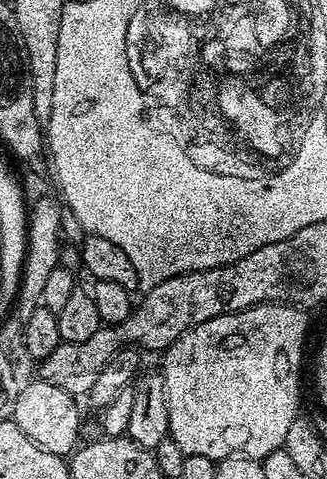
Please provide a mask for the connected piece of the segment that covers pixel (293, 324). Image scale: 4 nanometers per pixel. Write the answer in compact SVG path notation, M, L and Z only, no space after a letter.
M265 302L259 306L249 306L247 310L232 312L224 316L216 316L212 320L204 320L204 324L196 324L188 332L179 336L164 351L166 363L160 367L164 380L164 388L168 396L168 420L170 421L170 437L186 454L192 456L208 456L212 459L231 458L233 454L241 454L248 458L264 459L272 452L283 449L286 445L288 428L292 428L292 420L300 417L298 410L298 373L302 370L302 349L306 346L306 333L310 330L310 322L306 319L307 311L285 302Z

